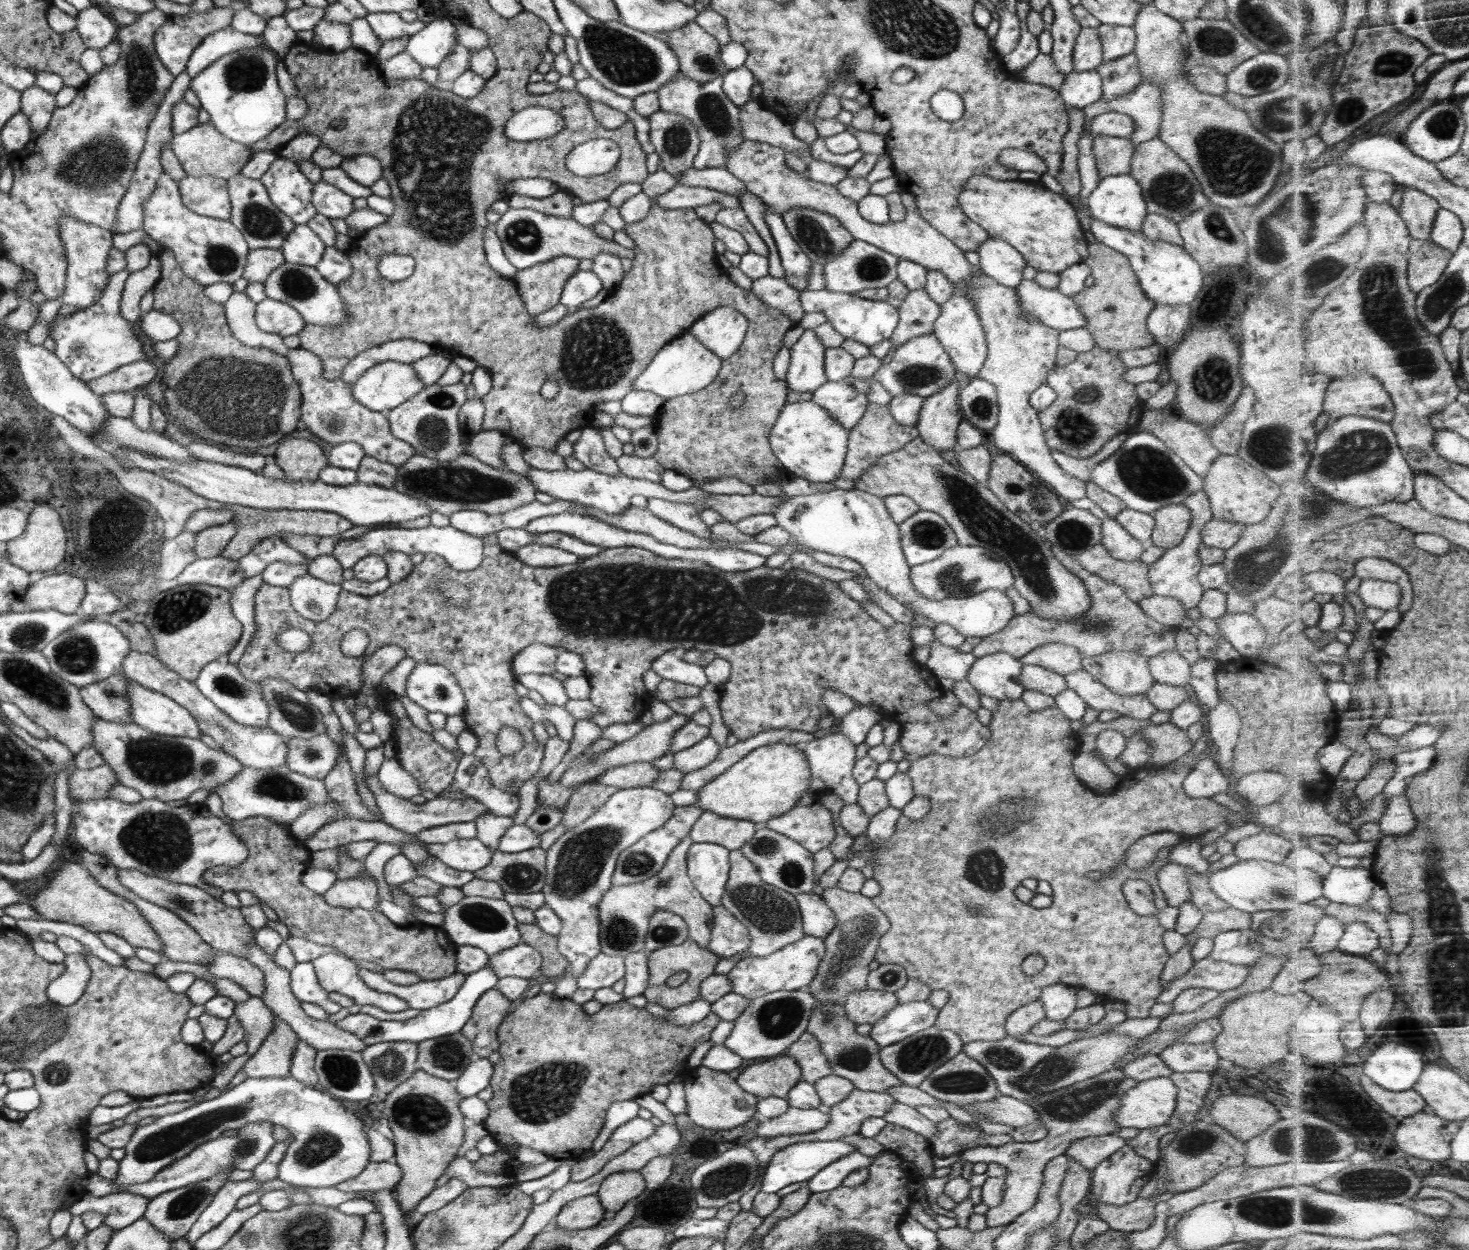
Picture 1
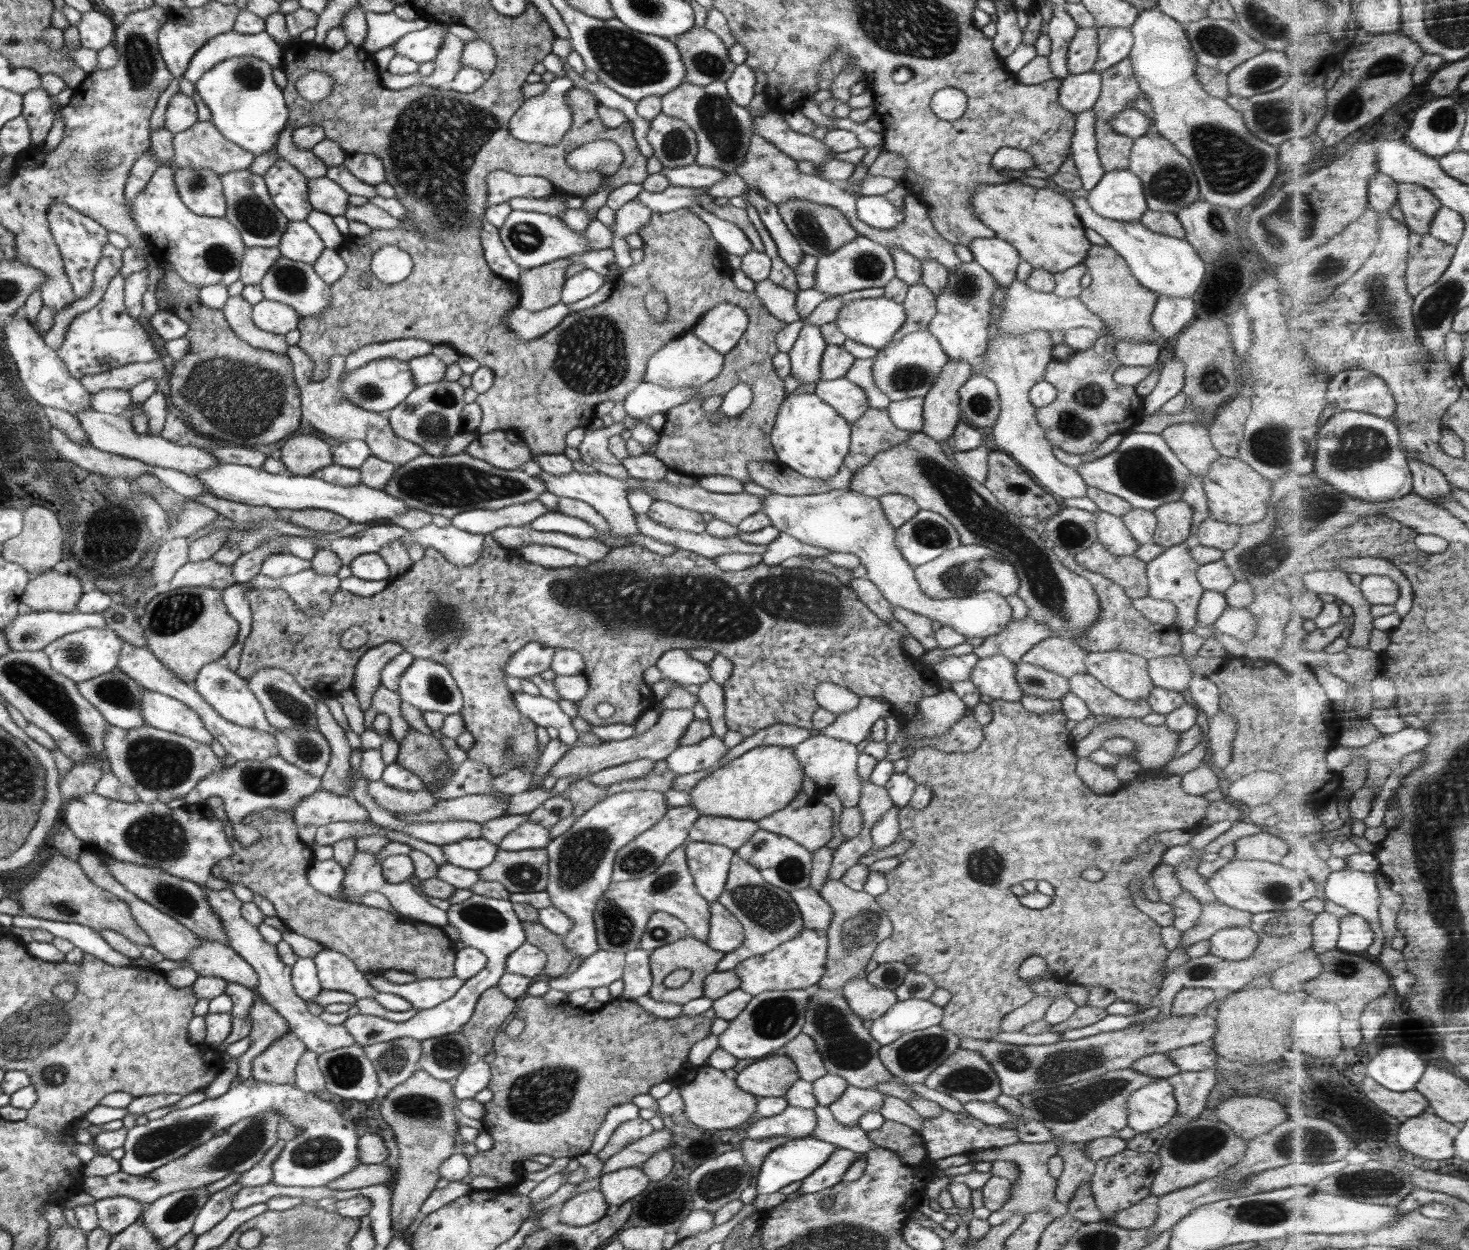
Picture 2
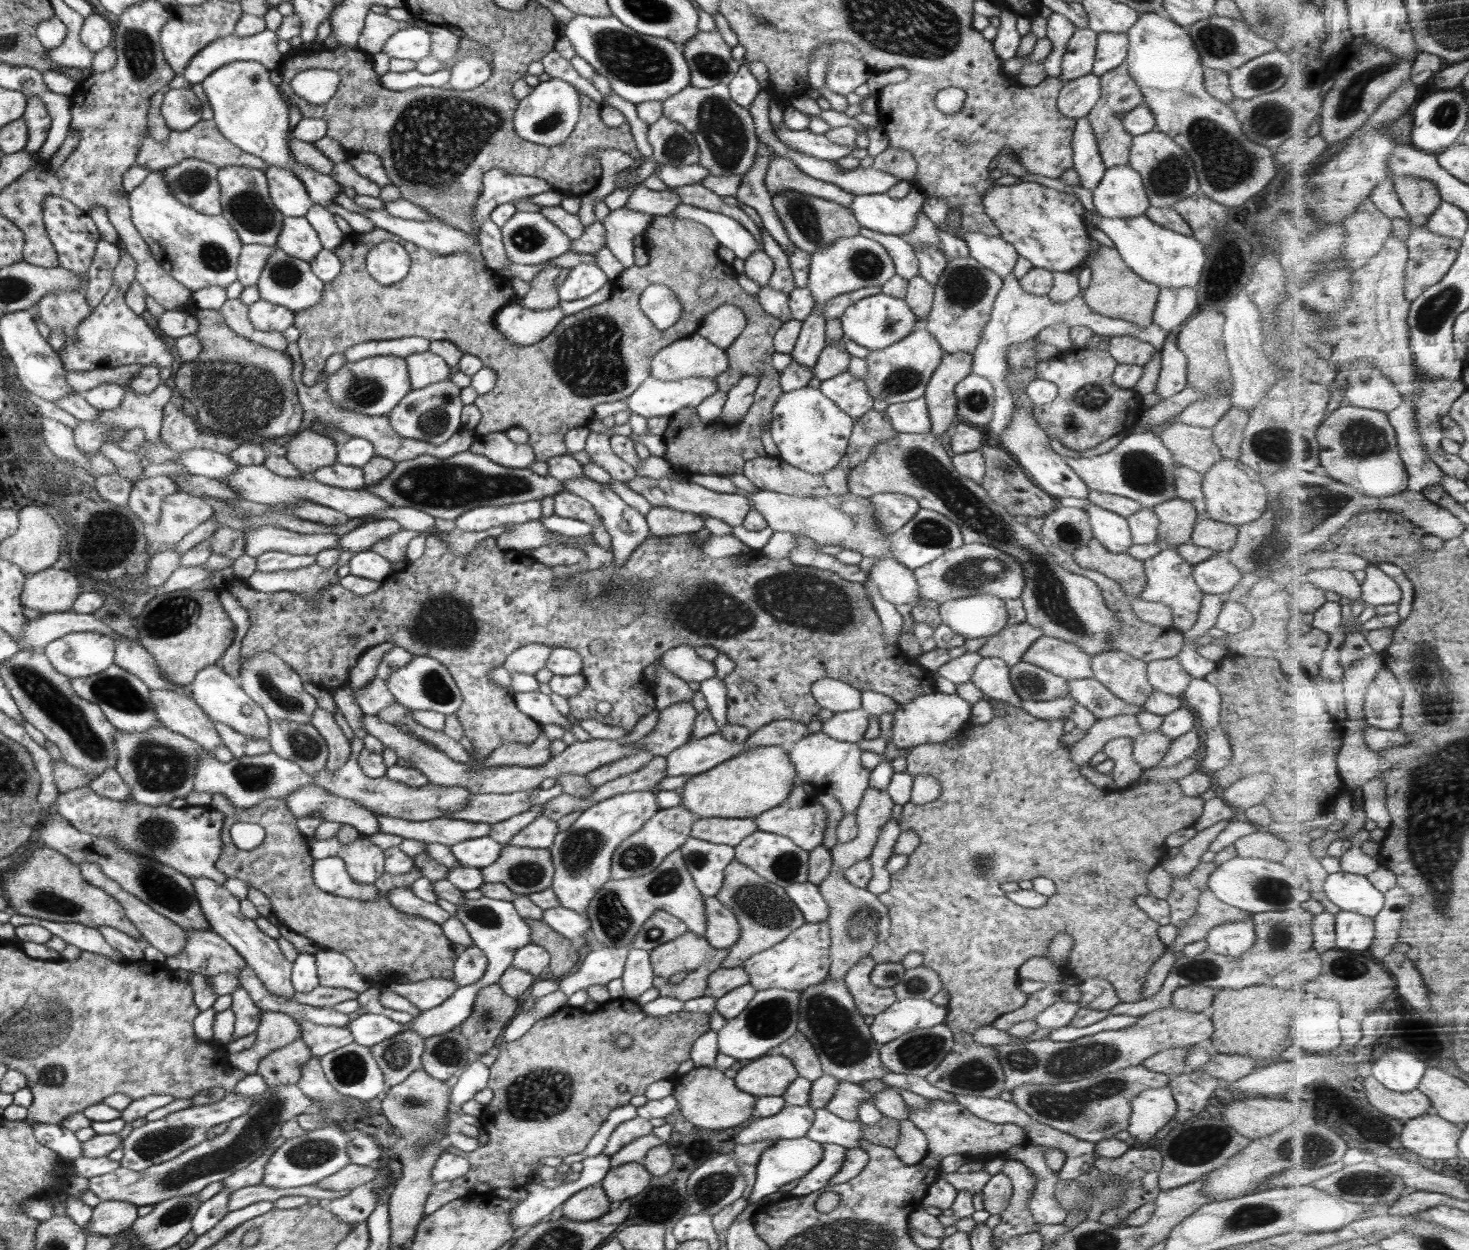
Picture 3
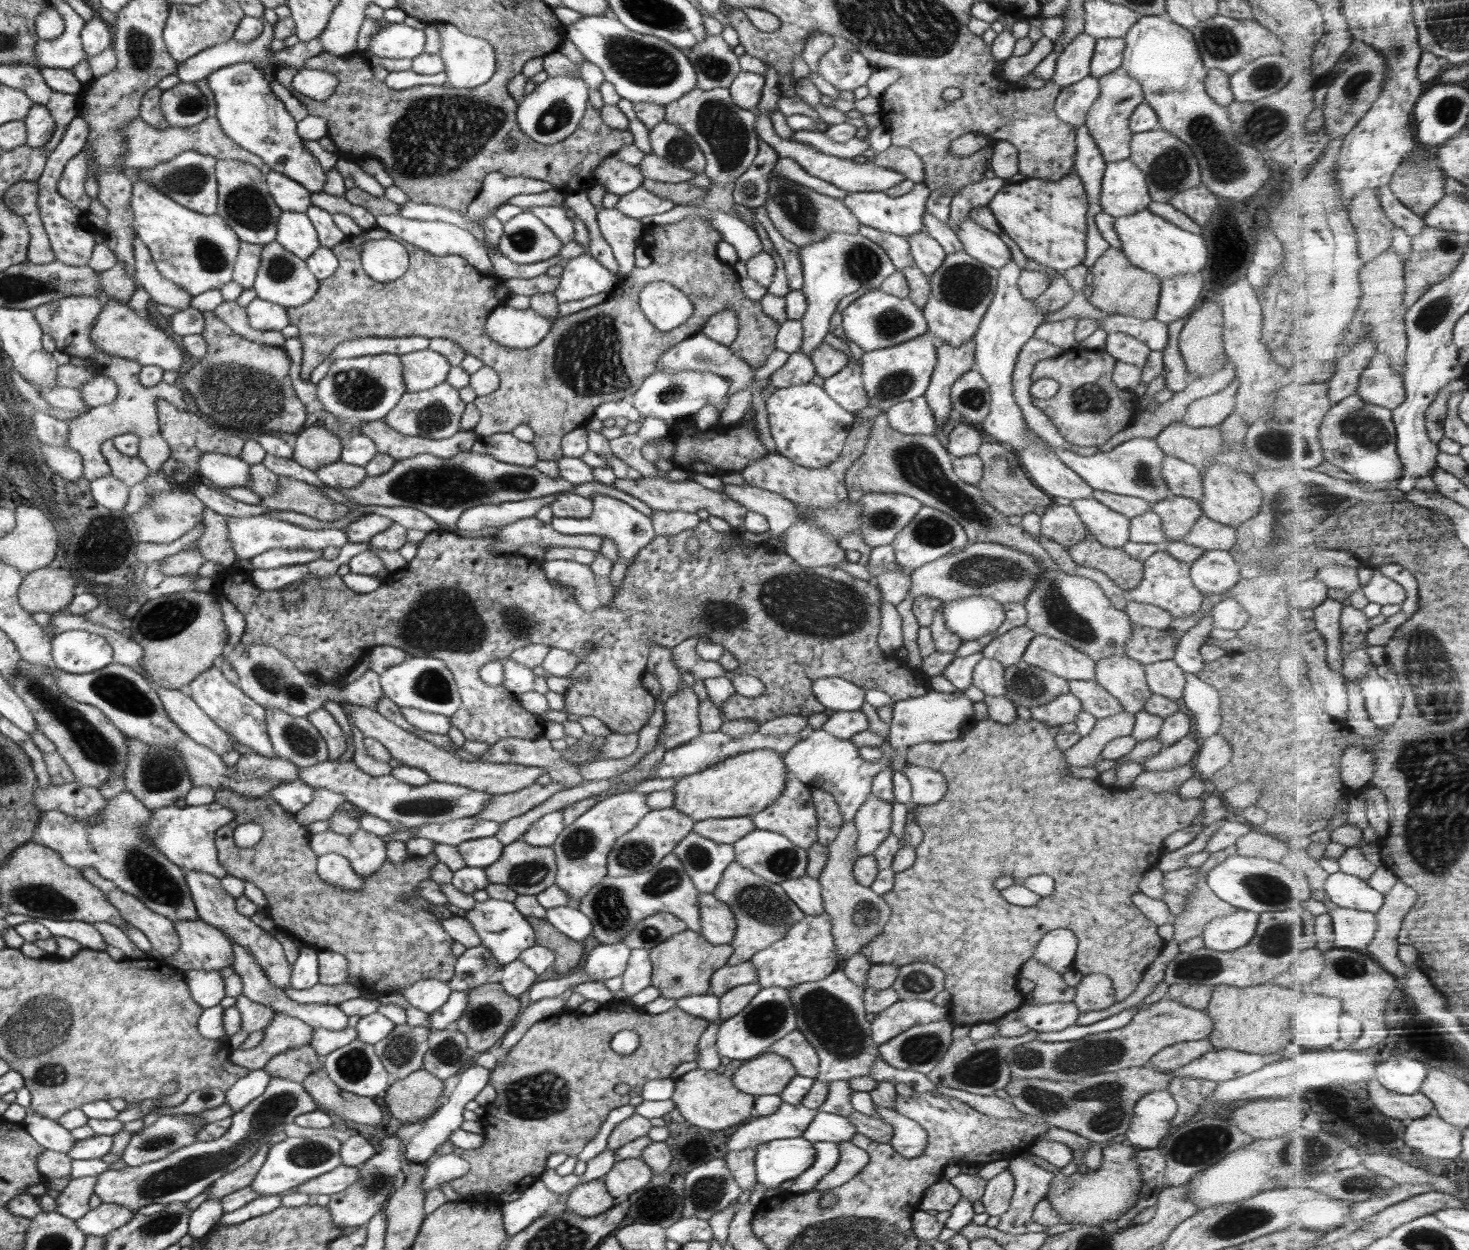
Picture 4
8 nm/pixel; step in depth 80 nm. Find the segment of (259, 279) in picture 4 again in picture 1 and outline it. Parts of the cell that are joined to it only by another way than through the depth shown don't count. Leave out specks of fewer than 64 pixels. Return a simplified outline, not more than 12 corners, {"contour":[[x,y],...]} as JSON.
{"contour":[[284,262],[265,294],[307,324],[339,326],[347,312],[314,267]]}

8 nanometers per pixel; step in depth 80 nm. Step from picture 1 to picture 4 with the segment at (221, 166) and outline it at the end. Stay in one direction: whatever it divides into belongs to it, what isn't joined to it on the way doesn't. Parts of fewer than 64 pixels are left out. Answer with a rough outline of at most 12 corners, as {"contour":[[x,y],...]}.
{"contour":[[139,116],[121,133],[121,164],[150,168],[195,150],[271,168],[222,130],[216,117],[154,128]]}

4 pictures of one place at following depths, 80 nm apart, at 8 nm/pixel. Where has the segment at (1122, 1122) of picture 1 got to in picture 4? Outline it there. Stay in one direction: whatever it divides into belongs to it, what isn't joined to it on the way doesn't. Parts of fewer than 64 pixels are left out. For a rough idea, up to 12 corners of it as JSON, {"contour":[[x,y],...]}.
{"contour":[[1167,1089],[1134,1105],[1125,1135],[1156,1149],[1170,1133],[1177,1102]]}

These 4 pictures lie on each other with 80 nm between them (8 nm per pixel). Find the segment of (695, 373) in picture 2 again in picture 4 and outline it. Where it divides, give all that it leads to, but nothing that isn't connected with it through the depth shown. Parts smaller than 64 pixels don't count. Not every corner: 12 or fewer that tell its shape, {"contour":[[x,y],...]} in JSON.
{"contour":[[702,332],[671,346],[658,370],[710,372],[752,389],[755,426],[768,453],[770,432],[756,369]]}

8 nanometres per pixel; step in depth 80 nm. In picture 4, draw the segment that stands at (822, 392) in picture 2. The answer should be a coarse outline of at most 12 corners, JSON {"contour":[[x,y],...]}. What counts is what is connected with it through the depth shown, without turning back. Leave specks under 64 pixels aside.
{"contour":[[848,340],[848,365],[822,388],[854,415],[869,406],[861,374],[865,352]]}

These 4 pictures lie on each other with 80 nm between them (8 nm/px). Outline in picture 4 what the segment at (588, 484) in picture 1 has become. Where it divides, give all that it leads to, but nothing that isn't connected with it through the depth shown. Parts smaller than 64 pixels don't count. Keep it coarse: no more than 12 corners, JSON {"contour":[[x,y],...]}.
{"contour":[[595,494],[588,532],[609,538],[618,560],[607,588],[657,534],[651,518],[622,500]]}

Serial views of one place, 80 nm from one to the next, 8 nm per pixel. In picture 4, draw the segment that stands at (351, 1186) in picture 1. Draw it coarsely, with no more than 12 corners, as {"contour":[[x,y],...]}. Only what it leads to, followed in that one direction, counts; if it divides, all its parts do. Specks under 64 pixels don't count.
{"contour":[[340,1165],[296,1187],[330,1196],[354,1185],[357,1167]]}

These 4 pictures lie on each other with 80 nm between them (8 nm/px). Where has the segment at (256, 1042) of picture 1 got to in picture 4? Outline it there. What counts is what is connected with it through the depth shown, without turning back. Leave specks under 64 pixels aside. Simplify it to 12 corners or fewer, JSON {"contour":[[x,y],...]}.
{"contour":[[275,1013],[254,1049],[229,1060],[260,1070],[276,1054],[310,1045],[314,1028]]}

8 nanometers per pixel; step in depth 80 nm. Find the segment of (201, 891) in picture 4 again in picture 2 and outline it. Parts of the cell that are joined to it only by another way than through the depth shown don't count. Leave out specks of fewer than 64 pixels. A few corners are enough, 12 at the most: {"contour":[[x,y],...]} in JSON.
{"contour":[[228,888],[205,890],[257,993],[317,1055],[354,1044],[294,991],[291,967],[241,915]]}

